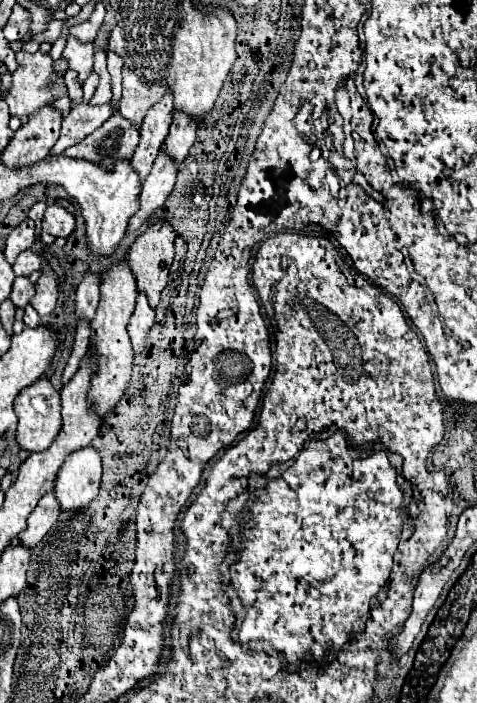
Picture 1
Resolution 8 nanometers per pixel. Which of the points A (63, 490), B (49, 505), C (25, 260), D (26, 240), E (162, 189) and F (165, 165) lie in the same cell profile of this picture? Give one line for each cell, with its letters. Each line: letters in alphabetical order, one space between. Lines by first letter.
A
B
C
D
E F

